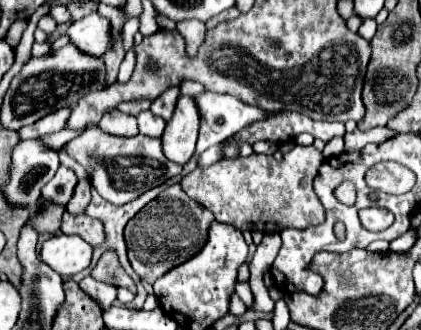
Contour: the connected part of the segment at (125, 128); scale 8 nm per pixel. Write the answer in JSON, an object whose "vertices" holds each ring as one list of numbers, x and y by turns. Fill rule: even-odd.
{"vertices":[[117,108,105,112,105,116,101,118,99,122,99,128,107,134,113,134,113,136,137,136,139,130,137,130,137,120,133,116,127,116,123,112,119,112]]}

